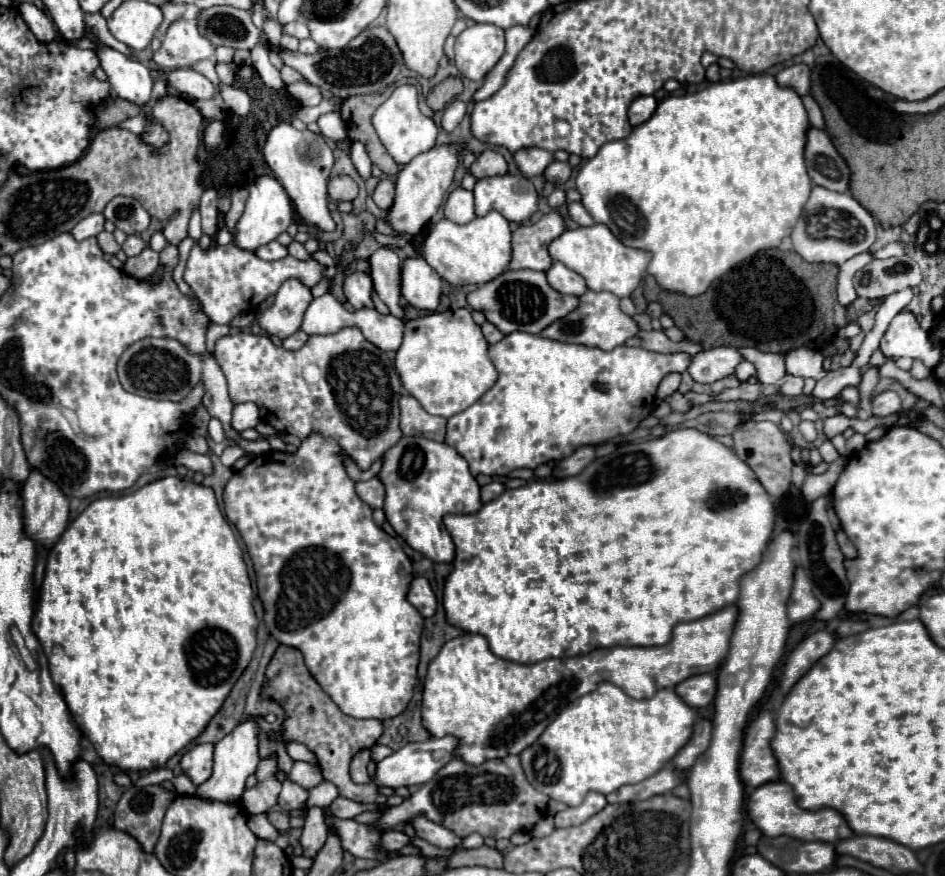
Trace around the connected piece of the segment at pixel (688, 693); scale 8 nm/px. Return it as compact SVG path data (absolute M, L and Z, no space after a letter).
M697 674L687 680L683 680L675 692L681 696L681 700L691 708L703 708L713 702L717 692L717 680L713 674Z

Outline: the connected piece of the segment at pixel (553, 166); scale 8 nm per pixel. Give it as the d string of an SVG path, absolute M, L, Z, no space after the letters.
M553 160L553 162L545 168L543 176L545 176L545 180L549 180L549 182L553 182L553 184L565 184L565 182L569 180L569 176L571 176L571 166L569 166L567 162L557 162L557 160Z

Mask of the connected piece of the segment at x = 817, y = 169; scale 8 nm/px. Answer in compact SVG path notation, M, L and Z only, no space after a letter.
M811 128L807 132L805 162L813 184L833 192L849 192L851 170L835 150L827 132Z

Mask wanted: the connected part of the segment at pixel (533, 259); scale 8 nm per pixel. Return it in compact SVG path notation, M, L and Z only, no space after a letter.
M555 210L545 214L535 224L521 224L513 232L513 260L509 270L549 270L553 264L547 252L549 242L553 242L565 230L565 218Z

